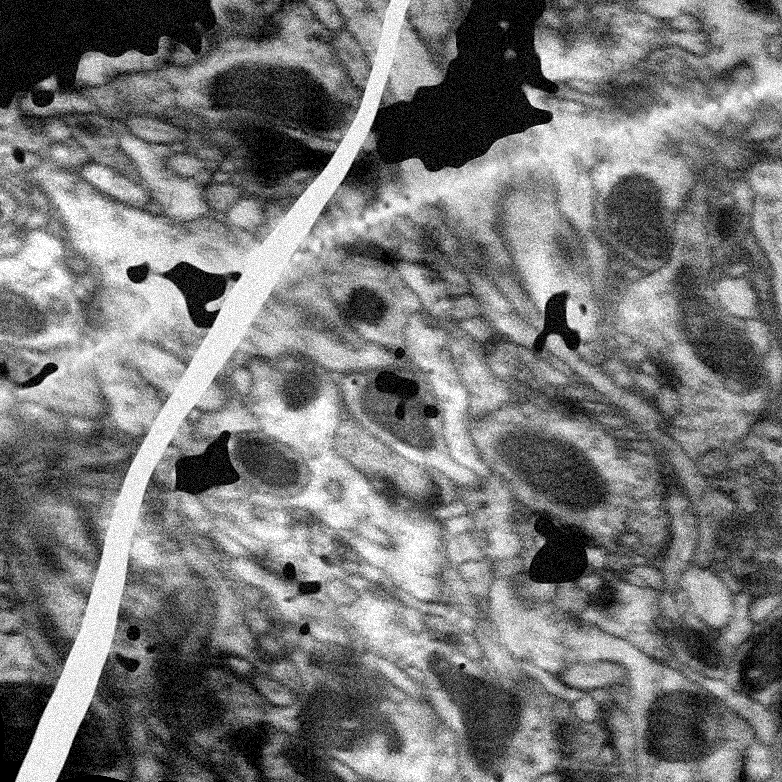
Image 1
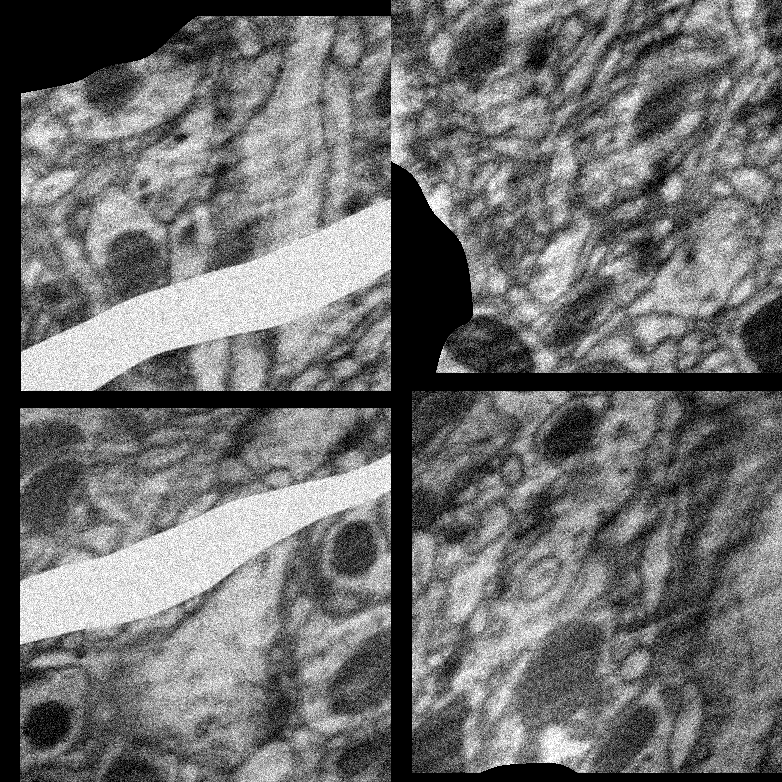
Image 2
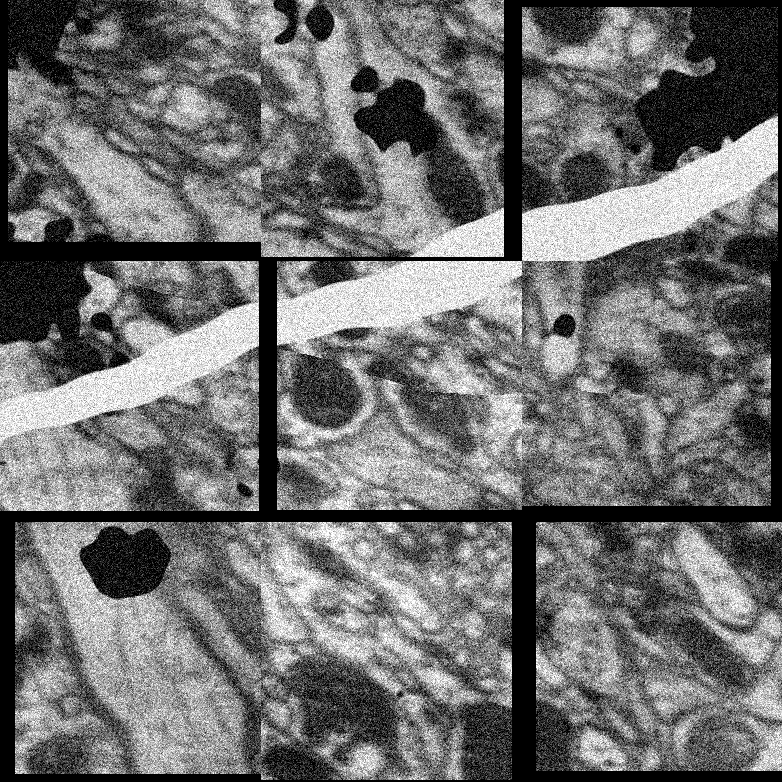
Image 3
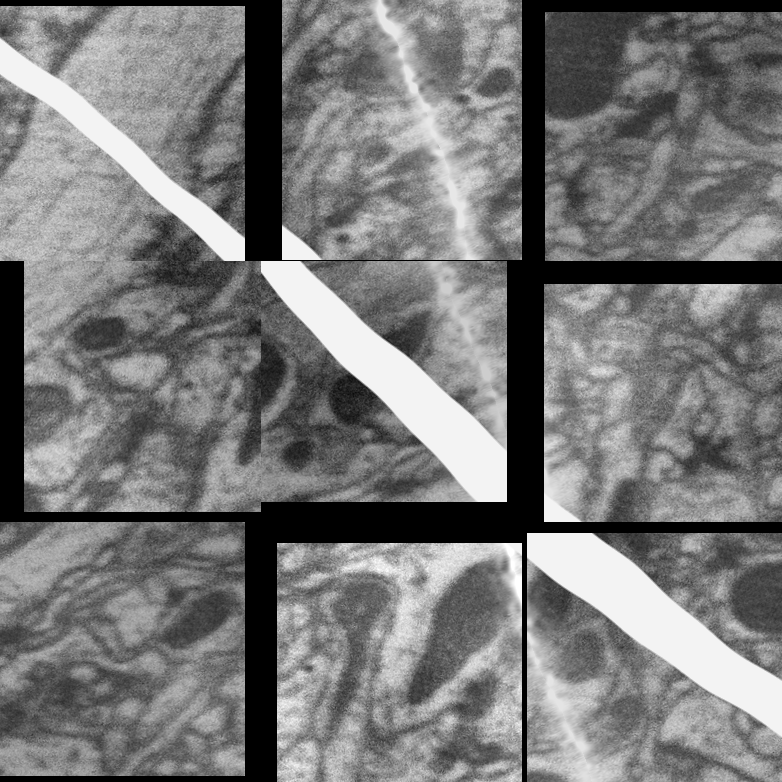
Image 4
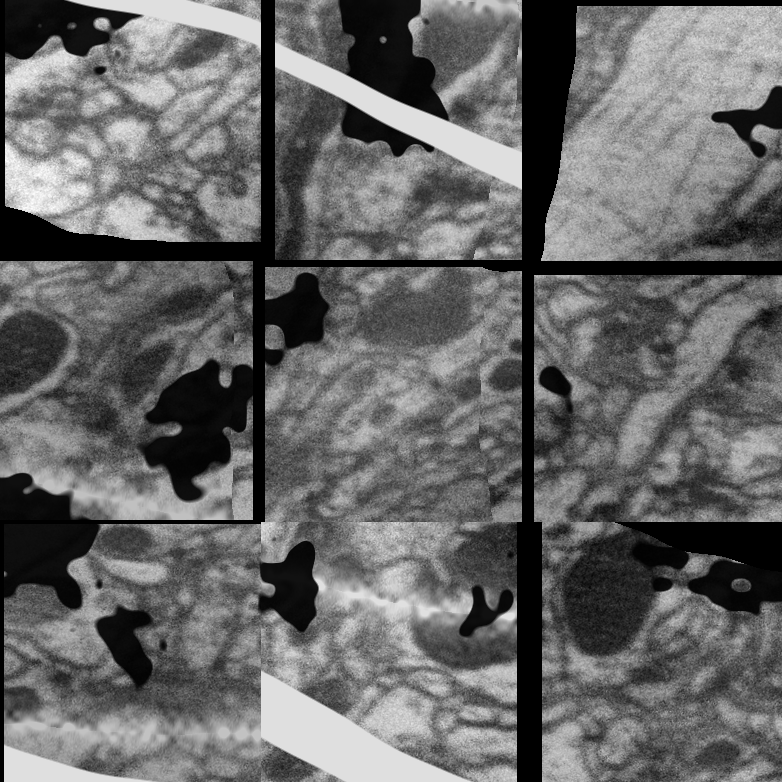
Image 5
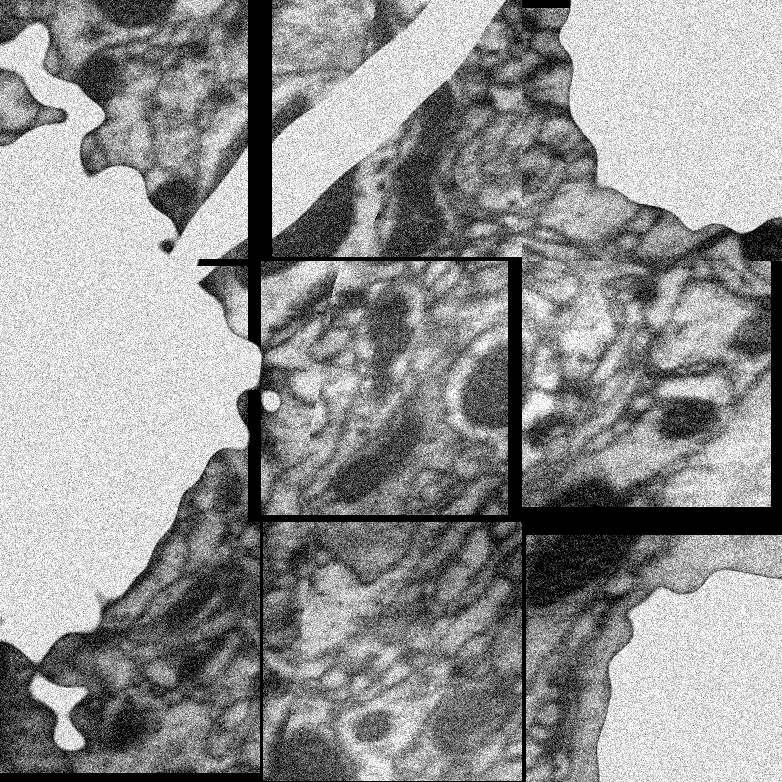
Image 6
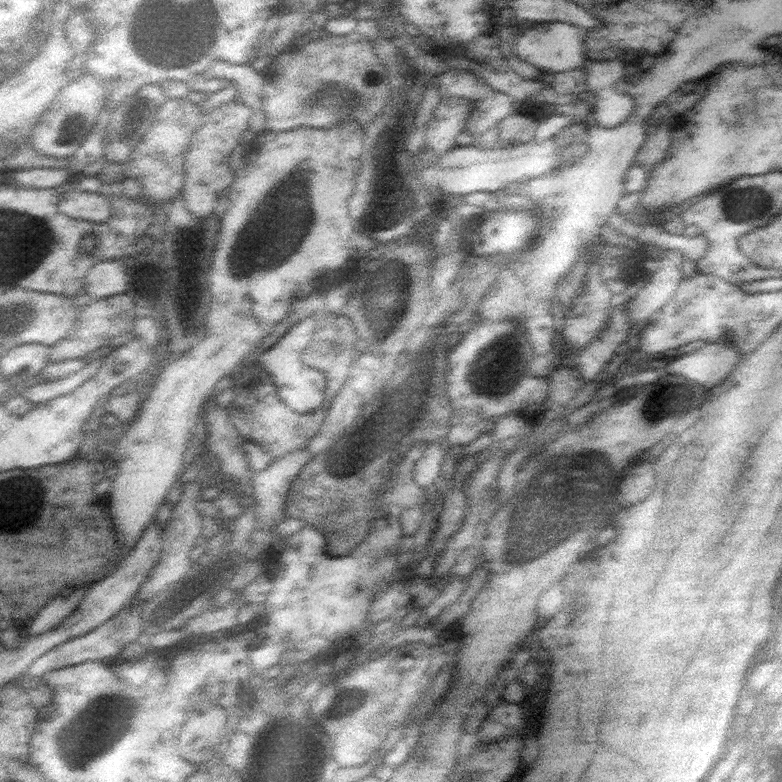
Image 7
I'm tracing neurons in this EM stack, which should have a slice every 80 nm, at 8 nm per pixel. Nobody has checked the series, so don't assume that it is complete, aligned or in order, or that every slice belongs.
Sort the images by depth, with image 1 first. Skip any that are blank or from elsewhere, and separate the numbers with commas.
1, 2, 3, 4, 5, 6, 7

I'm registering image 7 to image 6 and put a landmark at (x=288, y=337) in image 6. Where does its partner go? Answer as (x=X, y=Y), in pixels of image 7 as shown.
(x=279, y=341)

